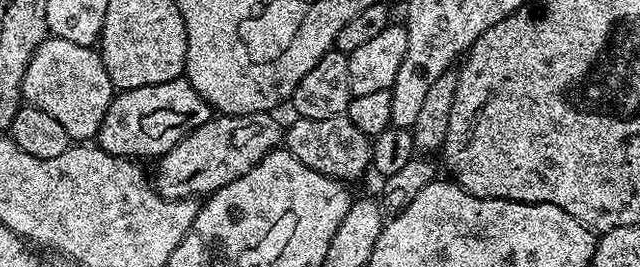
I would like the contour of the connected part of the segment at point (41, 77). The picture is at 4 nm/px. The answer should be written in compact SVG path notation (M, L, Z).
M47 37L36 53L32 53L28 69L24 69L23 100L48 113L48 117L56 117L71 141L90 141L97 136L104 113L108 113L108 105L115 94L108 69L104 69L101 50L76 45L76 41Z

